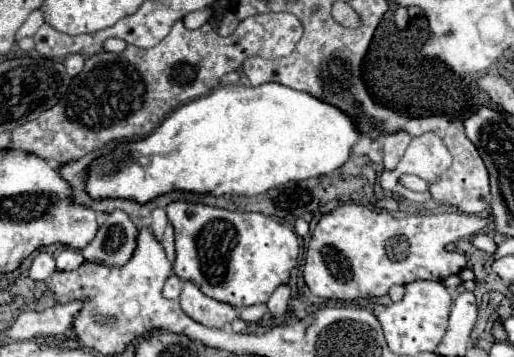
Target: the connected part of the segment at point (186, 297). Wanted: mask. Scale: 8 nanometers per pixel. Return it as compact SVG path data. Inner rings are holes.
M185 281L183 291L181 291L181 309L185 311L187 317L193 321L211 327L211 329L221 329L225 323L231 323L237 317L237 309L225 303L219 303L199 291L197 285Z

